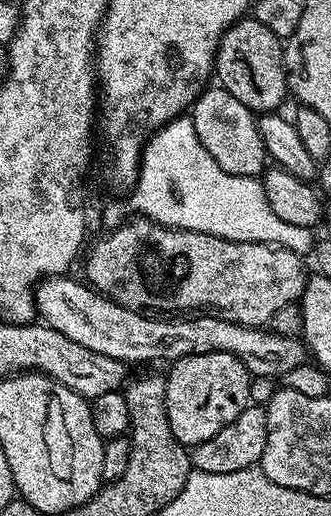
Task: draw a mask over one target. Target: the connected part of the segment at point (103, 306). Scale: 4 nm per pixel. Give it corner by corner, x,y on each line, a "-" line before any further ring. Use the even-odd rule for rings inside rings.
70,275
48,277
39,284
34,291
37,316
45,324
52,326
56,331
60,331
60,335
68,335
68,339
83,344
90,351
97,351
100,355
108,355
108,359
116,359
127,363
133,363
133,361
166,361
165,363
173,363
188,355
227,353
236,359
240,359
240,363
244,363
244,367
255,378
282,377
285,373
290,373
293,369
298,369
302,365
304,345
298,337
285,337
266,327
237,325
219,317
178,315
173,319
163,319
158,315
147,315
137,309
129,309
123,305
118,305
89,284
83,283
81,280
79,280
80,282
73,281
72,278
73,276

